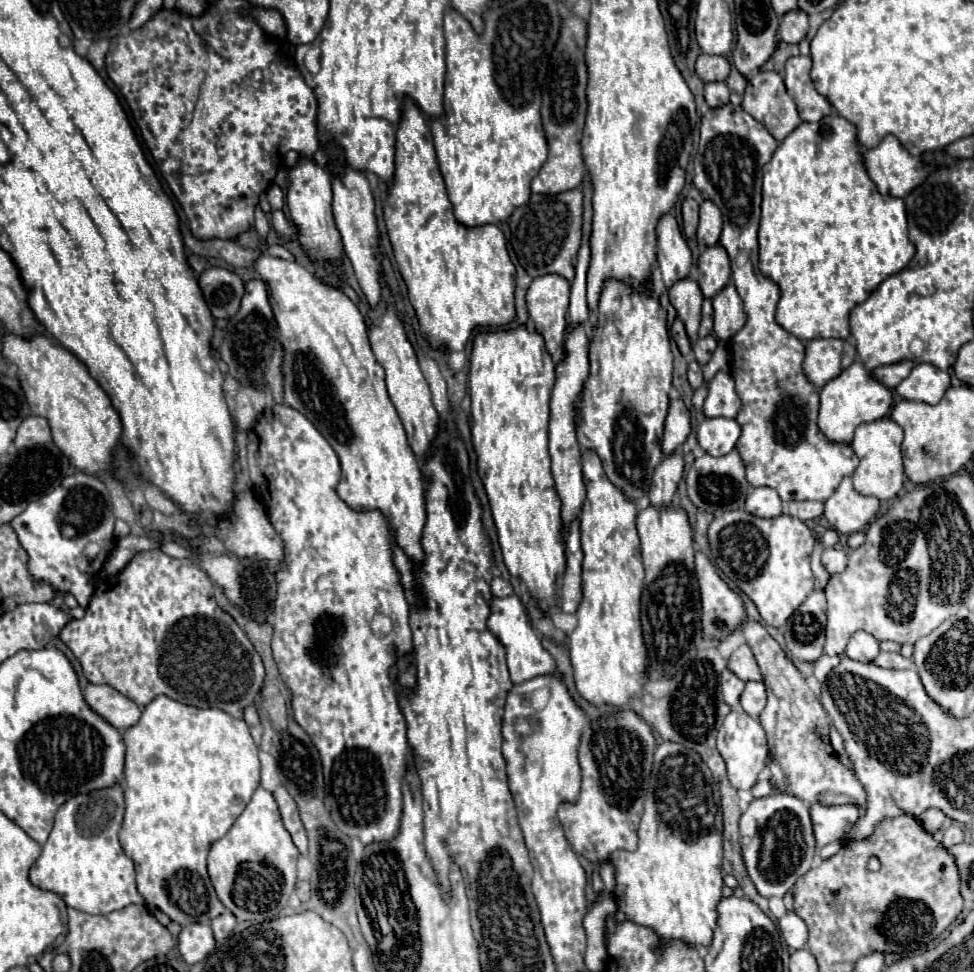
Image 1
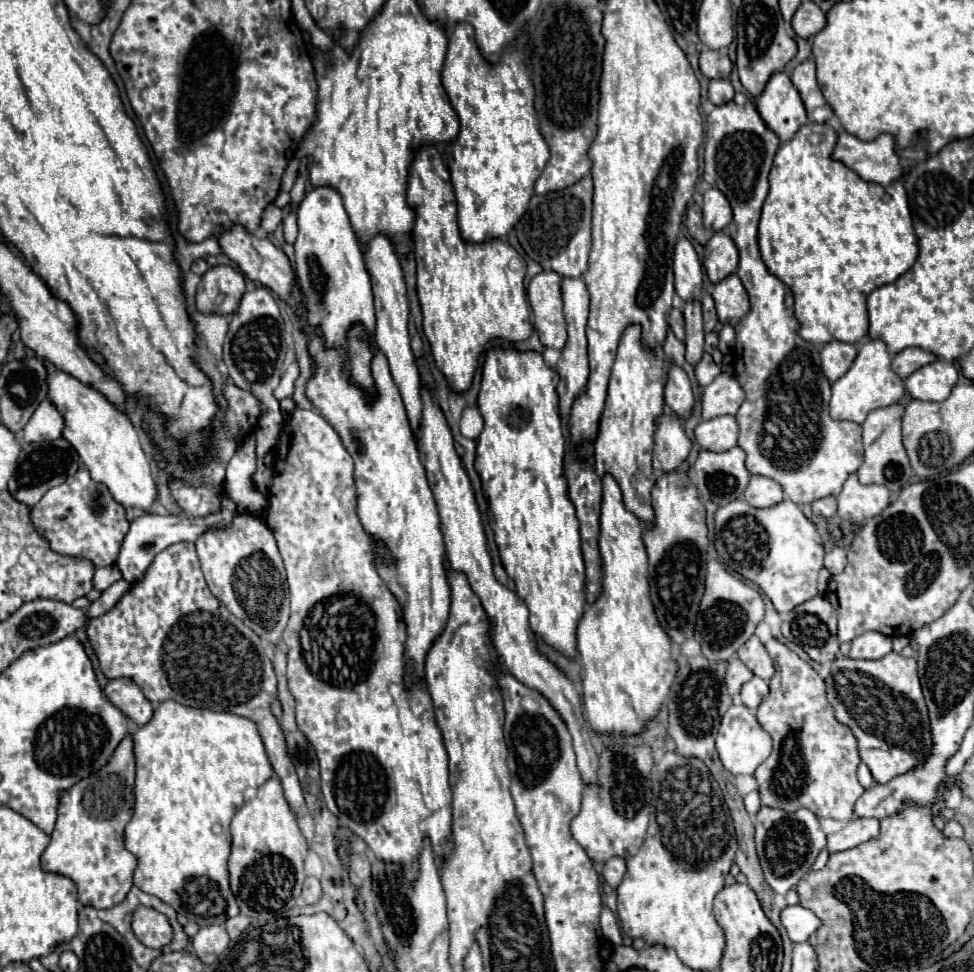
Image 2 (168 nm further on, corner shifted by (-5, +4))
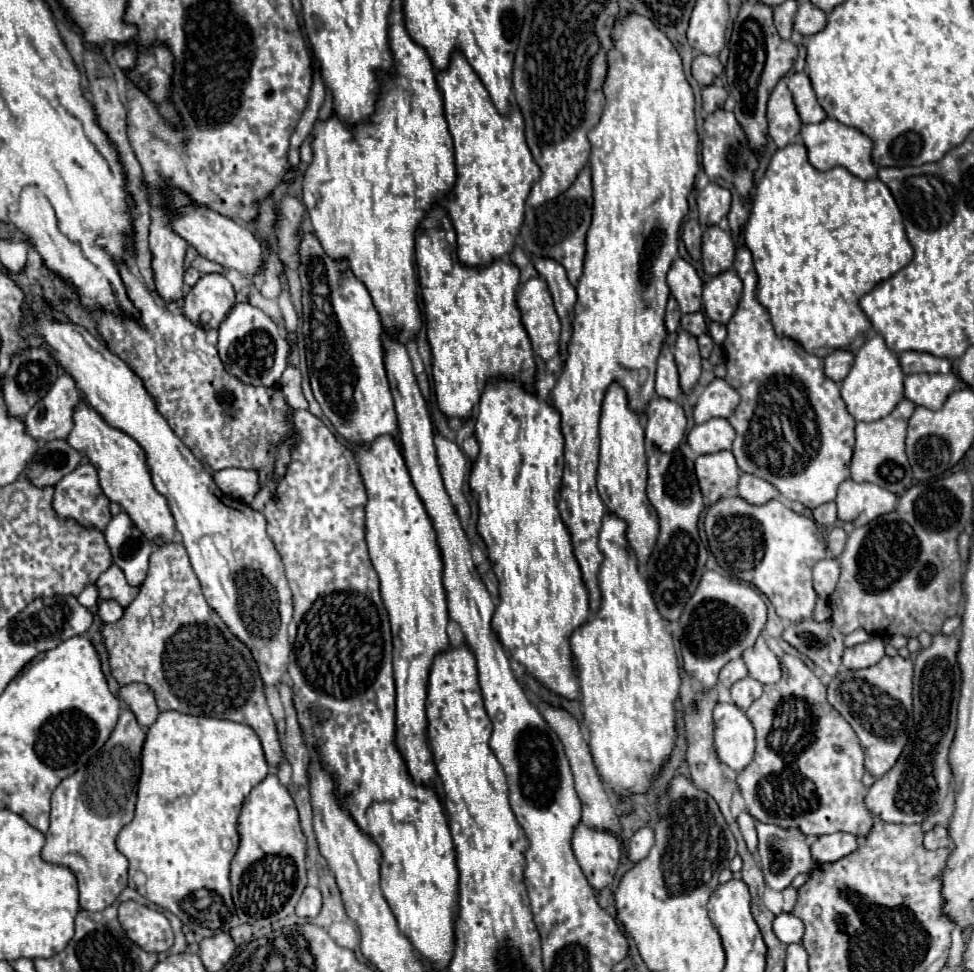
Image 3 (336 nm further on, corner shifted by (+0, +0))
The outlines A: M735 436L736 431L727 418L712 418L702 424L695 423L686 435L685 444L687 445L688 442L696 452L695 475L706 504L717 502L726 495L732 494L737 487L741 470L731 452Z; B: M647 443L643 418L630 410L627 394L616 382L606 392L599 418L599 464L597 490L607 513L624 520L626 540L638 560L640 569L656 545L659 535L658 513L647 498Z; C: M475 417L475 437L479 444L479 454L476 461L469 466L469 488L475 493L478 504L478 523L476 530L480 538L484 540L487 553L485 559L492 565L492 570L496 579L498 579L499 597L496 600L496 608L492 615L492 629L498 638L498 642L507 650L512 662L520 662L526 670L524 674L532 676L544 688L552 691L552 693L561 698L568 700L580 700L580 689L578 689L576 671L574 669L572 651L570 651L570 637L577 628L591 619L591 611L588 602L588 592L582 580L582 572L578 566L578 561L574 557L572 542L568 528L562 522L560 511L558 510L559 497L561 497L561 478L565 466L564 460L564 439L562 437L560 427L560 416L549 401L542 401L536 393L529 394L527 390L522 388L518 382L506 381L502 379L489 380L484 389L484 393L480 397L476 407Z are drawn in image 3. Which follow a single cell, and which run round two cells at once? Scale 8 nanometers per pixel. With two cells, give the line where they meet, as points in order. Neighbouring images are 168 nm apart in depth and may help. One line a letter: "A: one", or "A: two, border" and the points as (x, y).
A: two, border (730, 451), (725, 449), (701, 454), (696, 457)
B: one
C: one

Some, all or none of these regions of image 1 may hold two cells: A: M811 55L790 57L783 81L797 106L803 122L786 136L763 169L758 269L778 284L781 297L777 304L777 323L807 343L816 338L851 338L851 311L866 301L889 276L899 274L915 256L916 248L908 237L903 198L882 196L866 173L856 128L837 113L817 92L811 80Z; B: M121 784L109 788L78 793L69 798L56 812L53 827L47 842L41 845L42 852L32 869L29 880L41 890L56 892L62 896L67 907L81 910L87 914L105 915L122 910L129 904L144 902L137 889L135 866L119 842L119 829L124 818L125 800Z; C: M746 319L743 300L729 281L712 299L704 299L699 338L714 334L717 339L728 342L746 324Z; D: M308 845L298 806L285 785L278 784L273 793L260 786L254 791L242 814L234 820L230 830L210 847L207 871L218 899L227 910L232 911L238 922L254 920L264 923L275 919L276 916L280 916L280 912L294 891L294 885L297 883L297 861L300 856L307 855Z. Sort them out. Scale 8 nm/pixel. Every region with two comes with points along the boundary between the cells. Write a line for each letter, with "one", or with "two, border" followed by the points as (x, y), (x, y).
A: two, border (833, 112), (816, 121), (803, 121)
B: one
C: two, border (711, 299), (713, 309), (712, 330), (714, 333)
D: two, border (273, 793), (272, 795), (277, 804), (278, 814), (281, 817), (283, 826), (302, 855)

